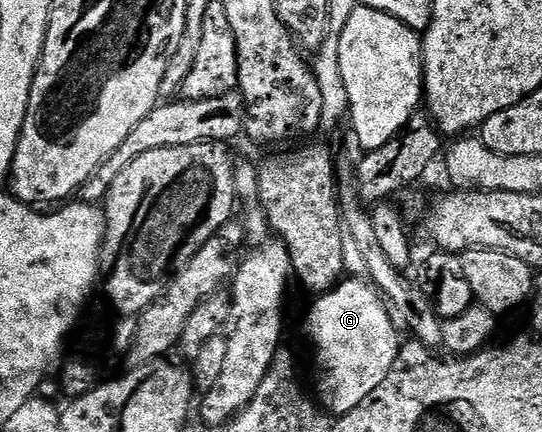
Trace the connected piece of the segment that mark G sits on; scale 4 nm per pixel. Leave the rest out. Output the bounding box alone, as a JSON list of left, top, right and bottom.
[310,280,400,415]

